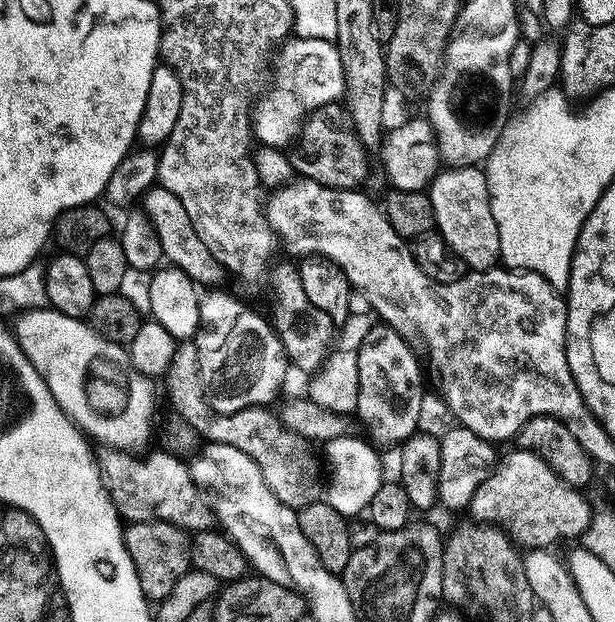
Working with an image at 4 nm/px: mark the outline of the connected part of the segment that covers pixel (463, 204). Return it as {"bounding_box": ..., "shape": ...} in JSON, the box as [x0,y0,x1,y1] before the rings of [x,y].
{"bounding_box":[427,167,501,270],"shape":[[[480,167],[450,168],[438,171],[427,195],[433,213],[435,228],[449,249],[473,270],[498,267],[501,251],[499,250],[499,226],[495,224],[495,214],[491,212],[489,183]]]}

